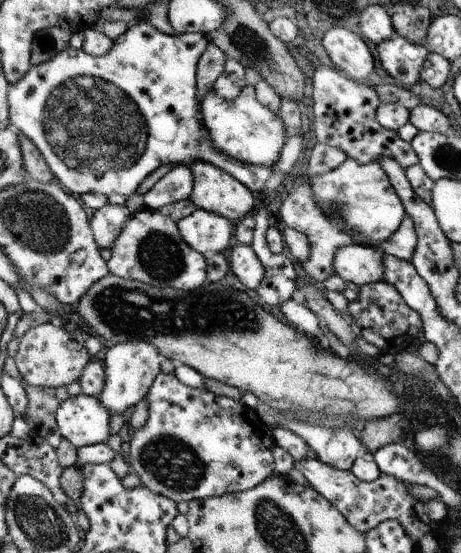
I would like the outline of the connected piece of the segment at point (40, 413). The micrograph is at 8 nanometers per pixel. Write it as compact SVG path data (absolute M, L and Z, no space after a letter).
M79 381L57 388L37 388L35 386L31 386L31 384L27 384L27 382L22 383L23 388L25 388L25 394L27 394L27 412L25 412L25 416L21 416L21 418L25 420L25 424L29 426L31 431L37 432L45 442L48 442L57 450L59 443L62 440L62 436L58 429L56 412L63 402L82 393Z

